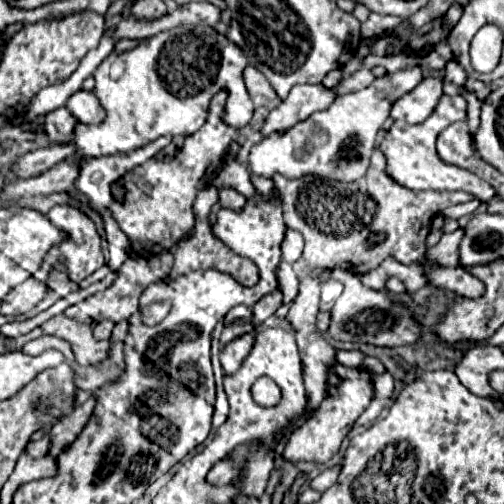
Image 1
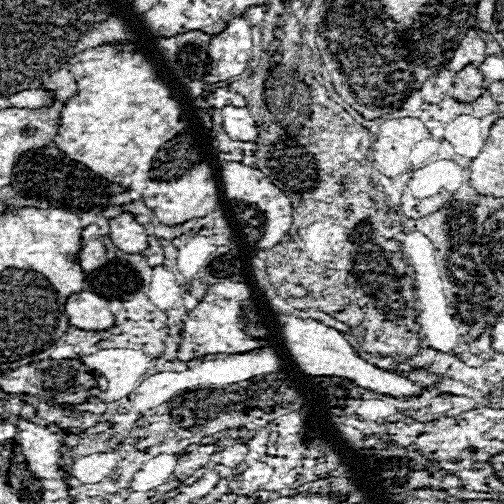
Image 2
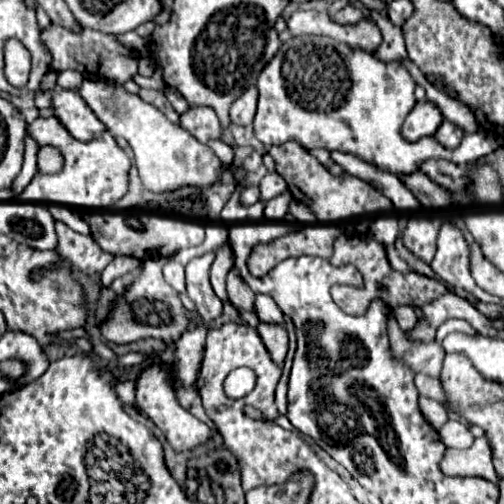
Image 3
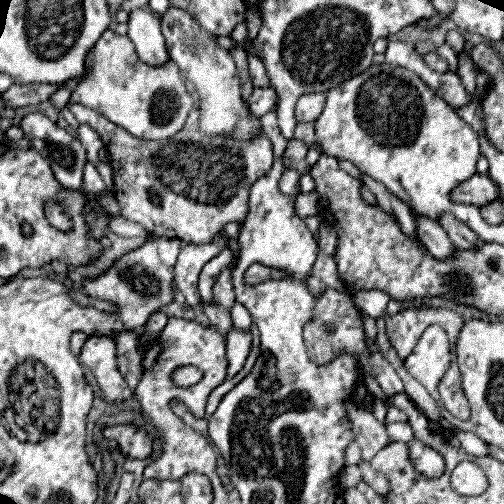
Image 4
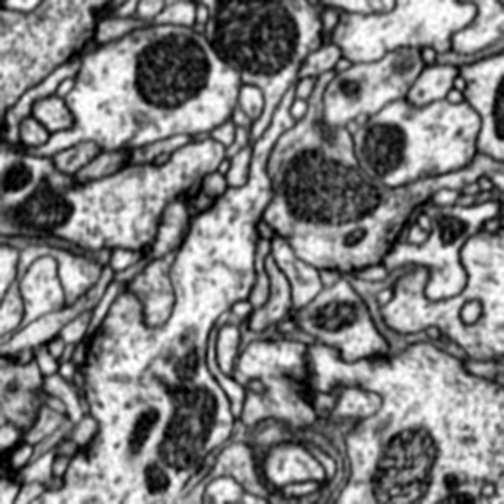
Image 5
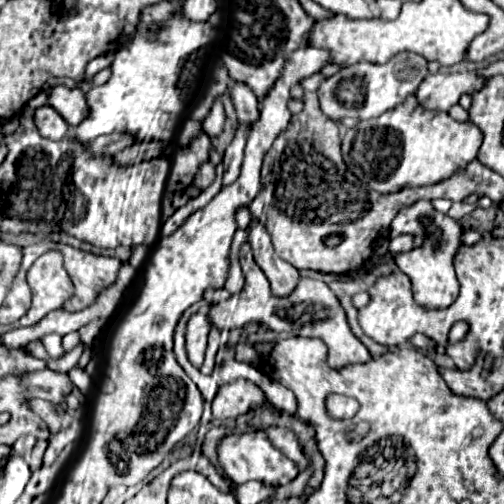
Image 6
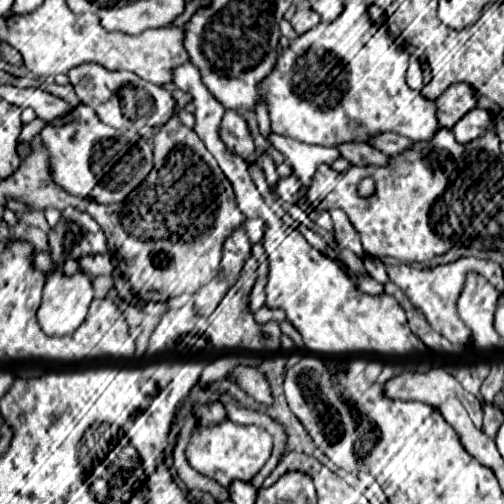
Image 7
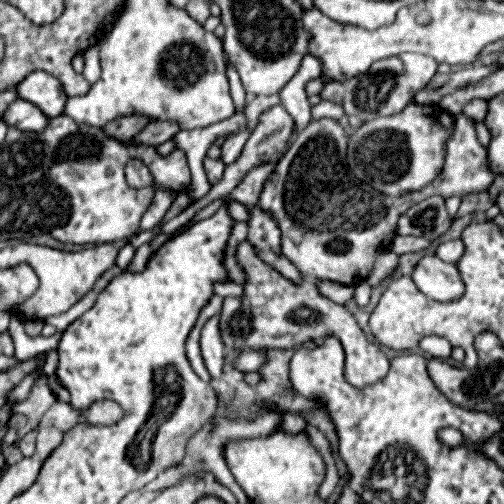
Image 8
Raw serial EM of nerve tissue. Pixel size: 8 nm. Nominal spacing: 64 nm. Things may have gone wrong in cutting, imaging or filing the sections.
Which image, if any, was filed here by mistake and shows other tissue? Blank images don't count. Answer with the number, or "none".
2

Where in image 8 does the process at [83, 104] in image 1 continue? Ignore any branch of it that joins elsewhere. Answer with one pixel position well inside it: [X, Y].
[42, 89]

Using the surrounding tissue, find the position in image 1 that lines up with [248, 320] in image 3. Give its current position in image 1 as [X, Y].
[255, 329]

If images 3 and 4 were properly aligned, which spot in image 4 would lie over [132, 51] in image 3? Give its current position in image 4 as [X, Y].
[232, 5]

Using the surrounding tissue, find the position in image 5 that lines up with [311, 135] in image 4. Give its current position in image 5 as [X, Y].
[237, 122]

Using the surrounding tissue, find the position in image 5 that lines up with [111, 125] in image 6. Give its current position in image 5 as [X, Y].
[86, 130]

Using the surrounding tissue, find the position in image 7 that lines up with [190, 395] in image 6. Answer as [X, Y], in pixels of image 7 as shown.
[293, 385]

